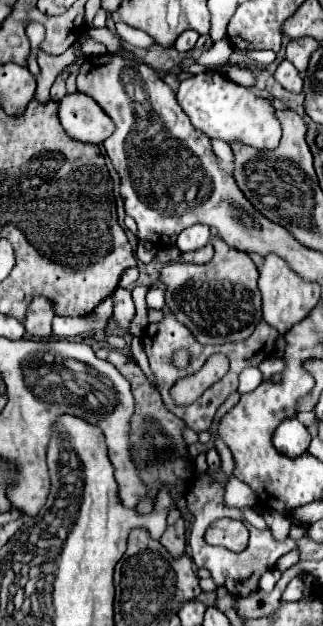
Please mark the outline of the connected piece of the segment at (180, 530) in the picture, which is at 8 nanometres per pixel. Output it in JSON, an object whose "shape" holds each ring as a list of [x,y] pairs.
{"shape":[[[176,521],[174,525],[168,525],[164,535],[160,537],[160,543],[174,555],[180,557],[186,553],[186,527],[184,521]]]}

